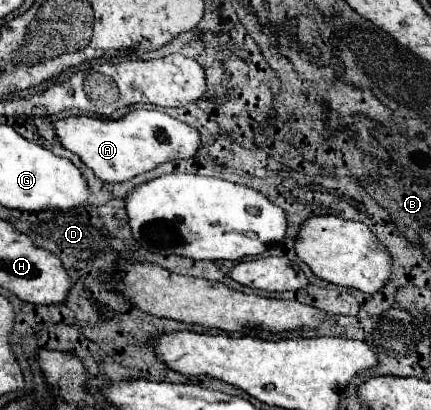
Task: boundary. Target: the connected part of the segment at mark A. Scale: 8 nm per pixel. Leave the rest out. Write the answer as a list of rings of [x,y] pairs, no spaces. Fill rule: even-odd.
[[[133,109],[131,113],[127,113],[119,121],[107,121],[107,119],[95,119],[95,117],[69,117],[69,119],[57,121],[55,131],[57,131],[57,137],[59,137],[61,145],[65,149],[73,151],[75,155],[79,155],[81,161],[89,169],[93,169],[99,179],[103,179],[107,183],[129,181],[135,175],[151,171],[157,165],[167,163],[167,161],[189,159],[201,147],[201,133],[195,127],[191,127],[191,125],[187,125],[187,123],[183,123],[183,121],[163,113],[163,111],[157,111],[157,109]]]

